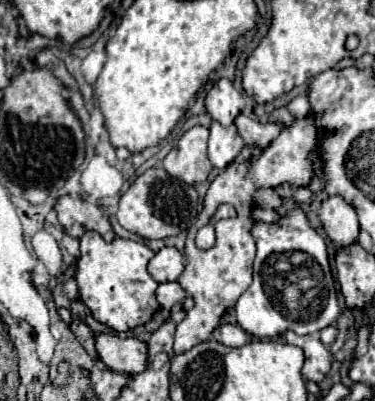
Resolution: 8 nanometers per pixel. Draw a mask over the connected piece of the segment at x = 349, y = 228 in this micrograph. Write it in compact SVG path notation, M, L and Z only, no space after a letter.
M340 195L326 197L322 201L318 217L326 229L326 235L332 241L336 241L340 247L346 247L346 245L356 241L356 237L358 237L356 211Z

